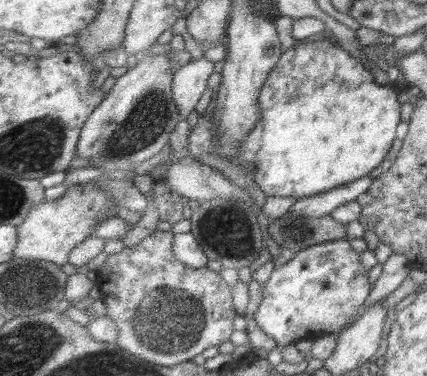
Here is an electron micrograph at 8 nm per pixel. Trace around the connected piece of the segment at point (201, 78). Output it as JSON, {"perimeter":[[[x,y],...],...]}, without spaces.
{"perimeter":[[[204,56],[177,71],[173,96],[181,107],[182,120],[186,120],[197,108],[199,100],[203,98],[207,88],[210,88],[213,74],[215,74],[215,62]]]}

